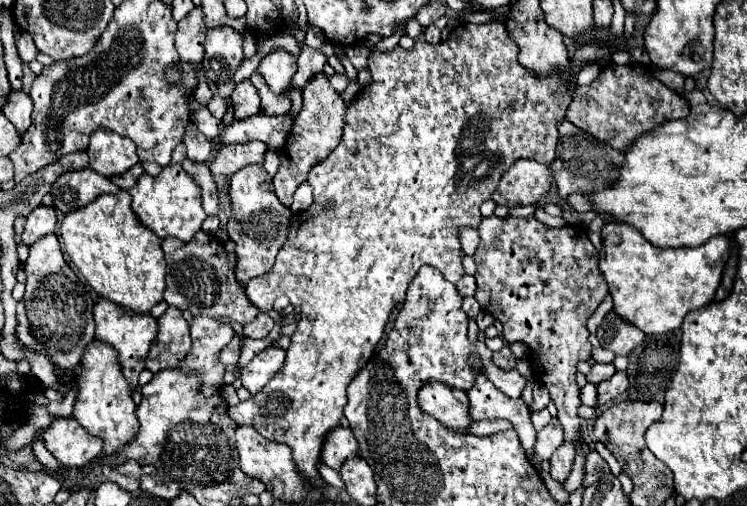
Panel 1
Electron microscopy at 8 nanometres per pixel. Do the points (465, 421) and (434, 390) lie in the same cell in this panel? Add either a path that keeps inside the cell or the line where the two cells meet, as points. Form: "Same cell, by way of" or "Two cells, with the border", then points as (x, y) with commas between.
Same cell, by way of (449, 405)

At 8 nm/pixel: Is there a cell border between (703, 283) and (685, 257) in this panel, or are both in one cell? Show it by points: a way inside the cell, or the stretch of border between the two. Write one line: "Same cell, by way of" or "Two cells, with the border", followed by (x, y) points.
Same cell, by way of (700, 268)

